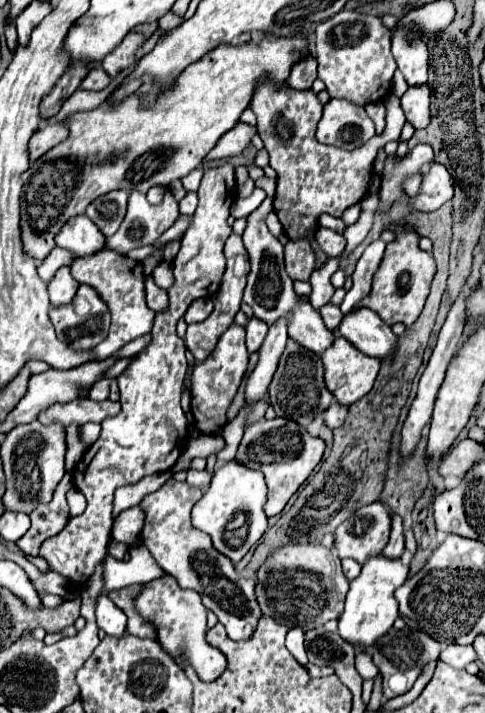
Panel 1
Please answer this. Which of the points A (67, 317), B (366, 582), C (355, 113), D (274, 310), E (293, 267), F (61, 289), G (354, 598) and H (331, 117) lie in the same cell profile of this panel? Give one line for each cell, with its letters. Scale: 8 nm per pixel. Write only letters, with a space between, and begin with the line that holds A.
A
B G
C H
D
E
F

